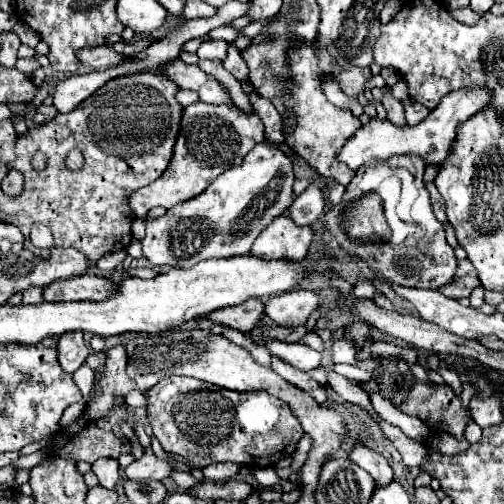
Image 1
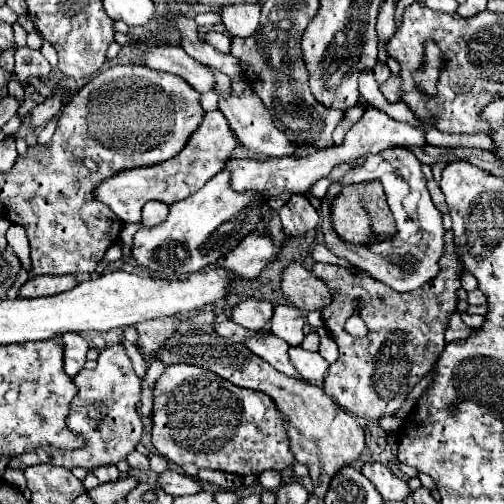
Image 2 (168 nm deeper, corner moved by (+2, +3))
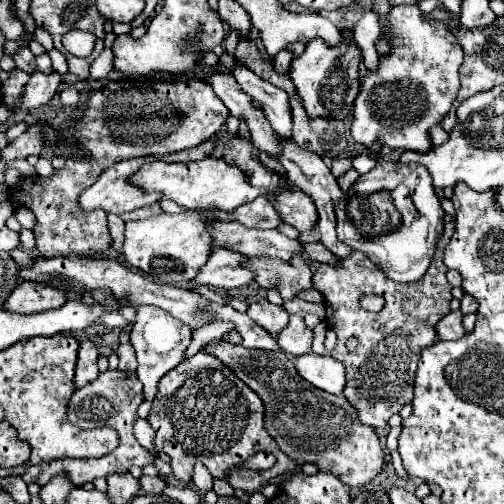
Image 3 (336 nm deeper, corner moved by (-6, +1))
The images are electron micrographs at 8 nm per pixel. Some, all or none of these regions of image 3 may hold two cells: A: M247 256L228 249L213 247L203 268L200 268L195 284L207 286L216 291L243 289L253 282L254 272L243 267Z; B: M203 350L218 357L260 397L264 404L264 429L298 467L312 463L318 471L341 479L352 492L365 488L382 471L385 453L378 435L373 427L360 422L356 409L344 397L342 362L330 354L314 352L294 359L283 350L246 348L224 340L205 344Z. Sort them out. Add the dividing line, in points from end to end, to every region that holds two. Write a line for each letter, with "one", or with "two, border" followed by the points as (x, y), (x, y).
A: one
B: two, border (294, 359), (293, 366), (295, 370), (306, 380), (332, 394), (342, 394)

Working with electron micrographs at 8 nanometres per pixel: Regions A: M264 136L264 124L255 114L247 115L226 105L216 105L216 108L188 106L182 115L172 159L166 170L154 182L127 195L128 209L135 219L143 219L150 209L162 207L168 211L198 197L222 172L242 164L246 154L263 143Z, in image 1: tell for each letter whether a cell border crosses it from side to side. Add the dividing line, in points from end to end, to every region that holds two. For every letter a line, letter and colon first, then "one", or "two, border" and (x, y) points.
A: one

